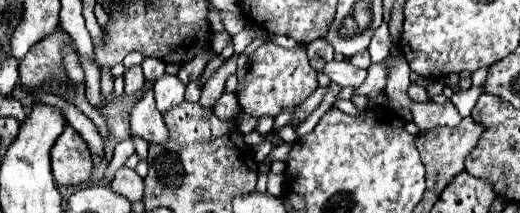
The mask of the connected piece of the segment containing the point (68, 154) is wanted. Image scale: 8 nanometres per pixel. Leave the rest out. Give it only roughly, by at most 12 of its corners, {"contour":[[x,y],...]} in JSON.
{"contour":[[69,124],[51,148],[57,186],[91,178],[87,142]]}

